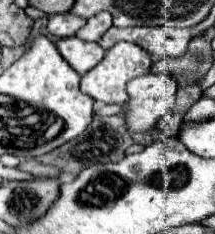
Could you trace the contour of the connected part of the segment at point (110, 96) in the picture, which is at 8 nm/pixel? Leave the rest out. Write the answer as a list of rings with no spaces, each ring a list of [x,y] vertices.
[[[119,42],[111,50],[107,50],[105,58],[93,70],[89,70],[87,74],[81,76],[81,92],[91,96],[93,100],[101,100],[105,104],[127,104],[129,94],[127,94],[125,84],[131,78],[137,78],[139,74],[149,72],[151,64],[153,64],[153,58],[147,50],[143,50],[141,46],[131,44],[131,42]]]

